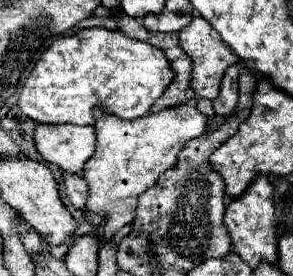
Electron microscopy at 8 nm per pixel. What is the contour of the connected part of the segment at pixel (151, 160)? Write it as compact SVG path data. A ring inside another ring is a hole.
M182 104L182 108L166 108L166 112L148 112L146 116L134 120L122 120L114 114L94 108L94 128L96 128L96 152L84 164L82 178L88 184L86 214L102 216L98 228L104 240L112 238L120 228L132 224L138 208L138 196L146 192L160 174L170 170L178 152L184 144L206 132L208 116L202 114L196 104Z

